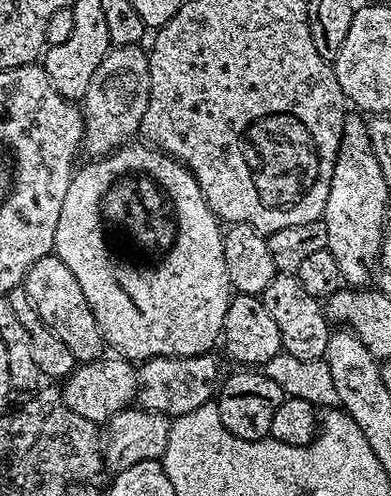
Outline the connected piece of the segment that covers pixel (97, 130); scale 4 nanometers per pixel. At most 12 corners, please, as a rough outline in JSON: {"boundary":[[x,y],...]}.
{"boundary":[[143,46],[112,47],[81,99],[82,153],[138,135],[151,95]]}

